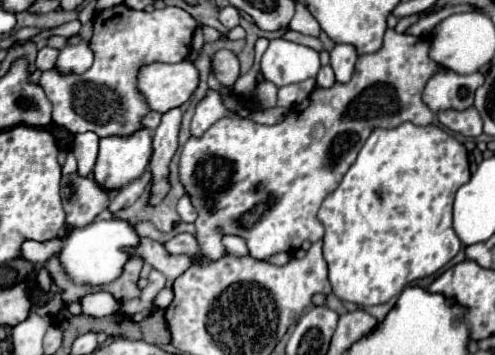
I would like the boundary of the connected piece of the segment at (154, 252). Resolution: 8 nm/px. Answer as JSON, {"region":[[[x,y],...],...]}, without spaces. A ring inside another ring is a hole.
{"region":[[[389,28],[389,30],[385,32],[383,48],[377,50],[377,52],[373,52],[373,54],[365,54],[365,56],[361,56],[361,58],[357,60],[351,82],[347,82],[347,84],[333,84],[331,88],[315,88],[301,104],[297,104],[297,106],[291,110],[293,120],[289,118],[291,114],[287,114],[287,116],[283,118],[283,122],[277,122],[277,124],[273,124],[273,126],[265,126],[265,124],[257,124],[257,122],[253,122],[253,120],[249,120],[249,118],[221,118],[221,120],[217,120],[201,138],[189,138],[189,140],[185,142],[183,150],[181,150],[181,158],[179,158],[179,182],[183,184],[187,196],[191,198],[191,204],[193,204],[193,208],[197,210],[197,214],[201,214],[201,210],[207,210],[207,220],[197,220],[197,222],[195,222],[195,224],[197,224],[197,226],[195,226],[195,228],[197,228],[197,234],[195,234],[195,236],[197,236],[197,242],[199,242],[199,254],[197,254],[195,258],[191,258],[191,256],[171,256],[171,254],[167,254],[165,248],[161,248],[159,242],[155,242],[155,240],[151,240],[151,238],[141,238],[141,244],[139,244],[137,248],[129,250],[129,252],[131,252],[133,256],[143,258],[145,262],[149,262],[149,264],[151,264],[153,268],[157,268],[159,272],[163,272],[165,278],[167,278],[167,286],[171,286],[189,266],[193,266],[193,264],[197,264],[197,262],[201,262],[201,260],[211,260],[211,262],[215,262],[215,260],[221,260],[223,256],[227,256],[225,246],[221,244],[221,240],[223,240],[225,234],[237,234],[237,236],[245,238],[249,256],[255,258],[255,260],[267,260],[267,258],[271,258],[273,254],[279,254],[279,252],[295,252],[295,250],[299,250],[301,242],[305,242],[305,240],[309,240],[309,242],[321,240],[321,238],[323,238],[323,226],[321,226],[321,222],[317,220],[317,210],[319,210],[321,202],[339,186],[341,178],[345,176],[345,172],[349,170],[349,166],[355,162],[357,152],[361,150],[361,146],[365,144],[365,140],[369,138],[369,134],[373,132],[373,128],[377,128],[377,126],[399,126],[399,124],[403,124],[403,122],[413,122],[413,124],[417,124],[417,126],[427,126],[427,124],[431,124],[431,122],[435,120],[435,114],[423,104],[421,94],[423,94],[423,88],[425,88],[425,82],[435,74],[435,70],[445,72],[447,68],[441,66],[439,62],[433,62],[433,60],[429,58],[429,50],[431,50],[431,38],[429,38],[429,36],[399,34],[399,32],[395,32],[395,30]],[[317,126],[323,126],[323,138],[315,138],[315,128],[317,128]]]}

